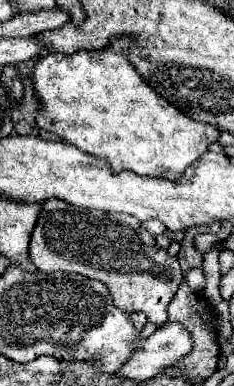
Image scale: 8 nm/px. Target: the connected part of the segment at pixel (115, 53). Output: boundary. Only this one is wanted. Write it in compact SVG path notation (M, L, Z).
M122 37L111 42L106 49L98 51L78 51L72 55L48 53L46 57L40 57L30 73L36 97L40 101L36 125L44 131L56 133L88 155L106 159L110 169L116 173L128 169L138 175L168 175L168 179L176 179L176 175L184 173L184 169L192 165L208 149L210 143L218 139L218 129L208 123L186 119L184 113L174 109L168 101L160 99L136 75L136 69L128 61L128 47L130 39Z

